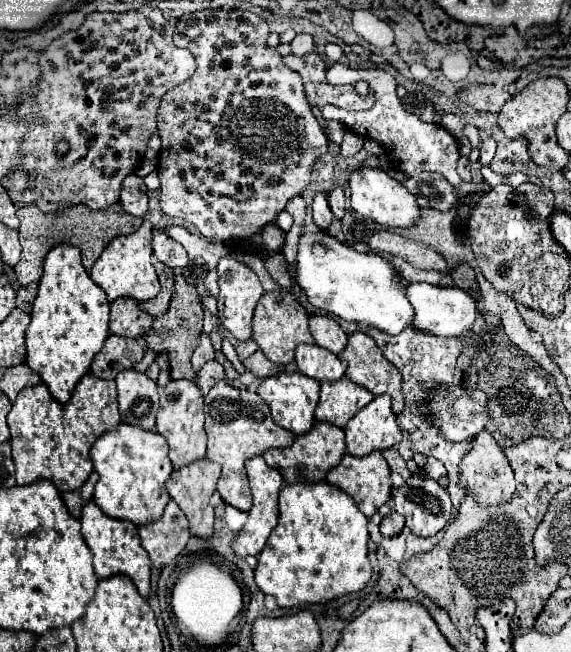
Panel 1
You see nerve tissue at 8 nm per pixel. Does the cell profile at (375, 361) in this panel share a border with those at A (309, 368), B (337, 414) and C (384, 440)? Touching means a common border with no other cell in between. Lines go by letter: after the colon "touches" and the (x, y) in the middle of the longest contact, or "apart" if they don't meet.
A: touches (345, 362)
B: touches (360, 385)
C: touches (390, 402)

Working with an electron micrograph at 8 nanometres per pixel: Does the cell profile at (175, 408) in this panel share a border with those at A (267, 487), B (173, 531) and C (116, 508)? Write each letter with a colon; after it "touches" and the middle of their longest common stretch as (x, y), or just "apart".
A: apart
B: apart
C: touches (168, 447)

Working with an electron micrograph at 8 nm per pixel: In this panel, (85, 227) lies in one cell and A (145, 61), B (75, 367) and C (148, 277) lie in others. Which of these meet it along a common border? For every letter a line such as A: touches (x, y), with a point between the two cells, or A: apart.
A: touches (67, 205)
B: touches (60, 244)
C: touches (110, 240)

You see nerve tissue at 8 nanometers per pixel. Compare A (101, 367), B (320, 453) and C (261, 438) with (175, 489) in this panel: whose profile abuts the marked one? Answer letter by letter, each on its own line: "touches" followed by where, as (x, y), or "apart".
A: apart
B: apart
C: touches (220, 469)

